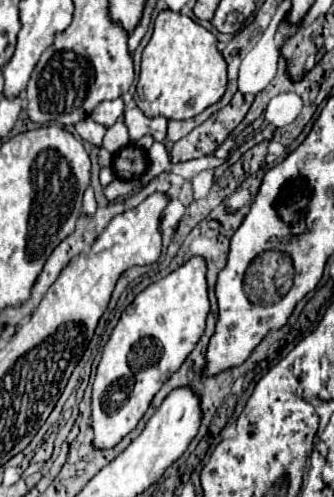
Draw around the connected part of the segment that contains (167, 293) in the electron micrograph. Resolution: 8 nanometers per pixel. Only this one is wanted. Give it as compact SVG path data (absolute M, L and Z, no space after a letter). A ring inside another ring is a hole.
M195 256L159 282L153 282L125 308L119 318L109 342L103 348L101 362L97 366L97 376L93 382L93 432L97 448L113 448L127 436L147 412L153 396L165 384L165 380L179 370L183 360L191 354L197 340L205 330L205 318L209 314L207 280L205 280L205 258Z

